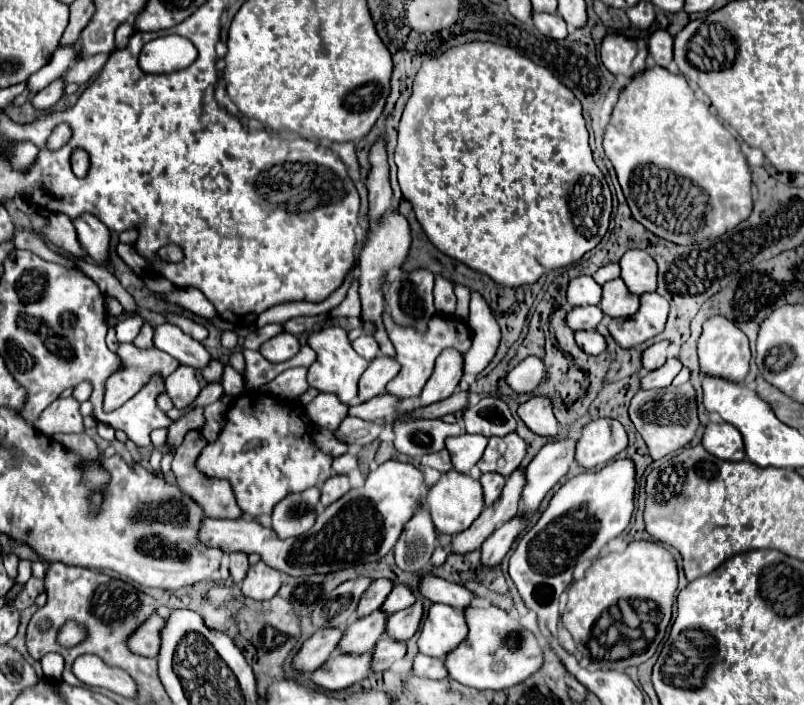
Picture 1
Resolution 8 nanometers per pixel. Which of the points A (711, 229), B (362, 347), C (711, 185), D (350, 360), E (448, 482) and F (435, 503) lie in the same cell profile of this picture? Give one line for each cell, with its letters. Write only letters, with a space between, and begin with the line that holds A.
A C
B
D
E F

